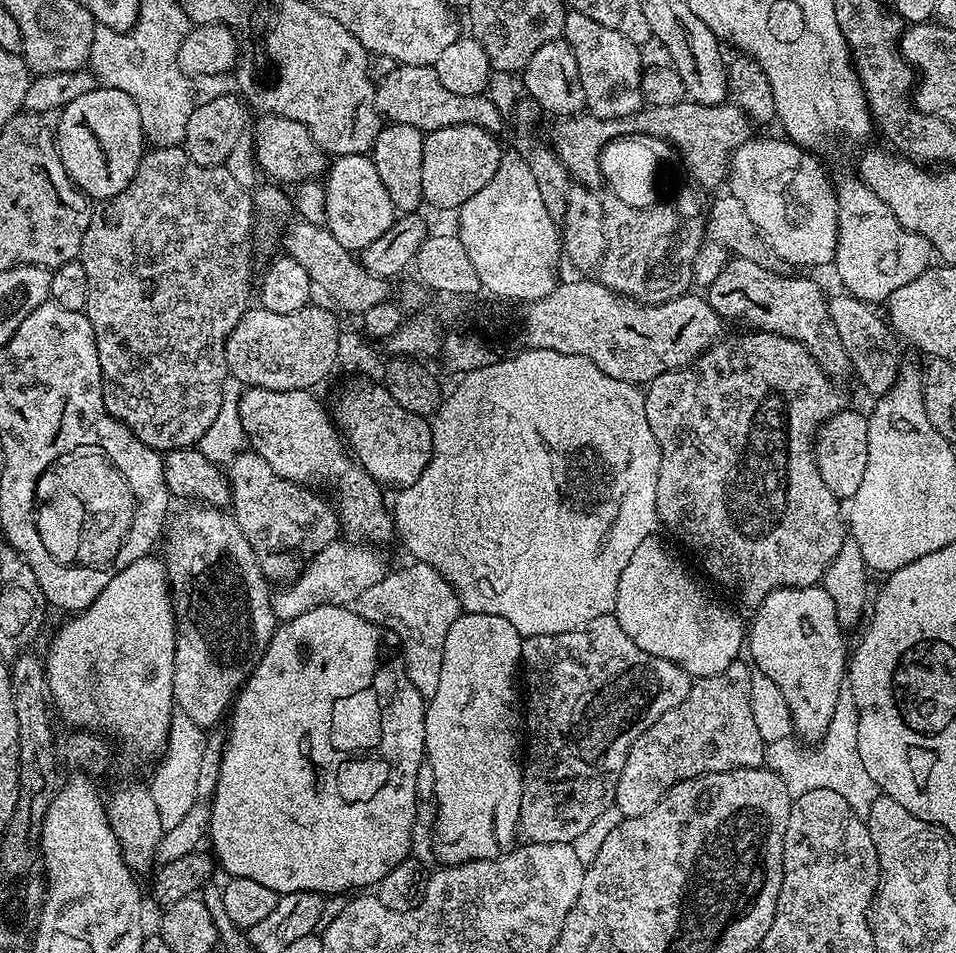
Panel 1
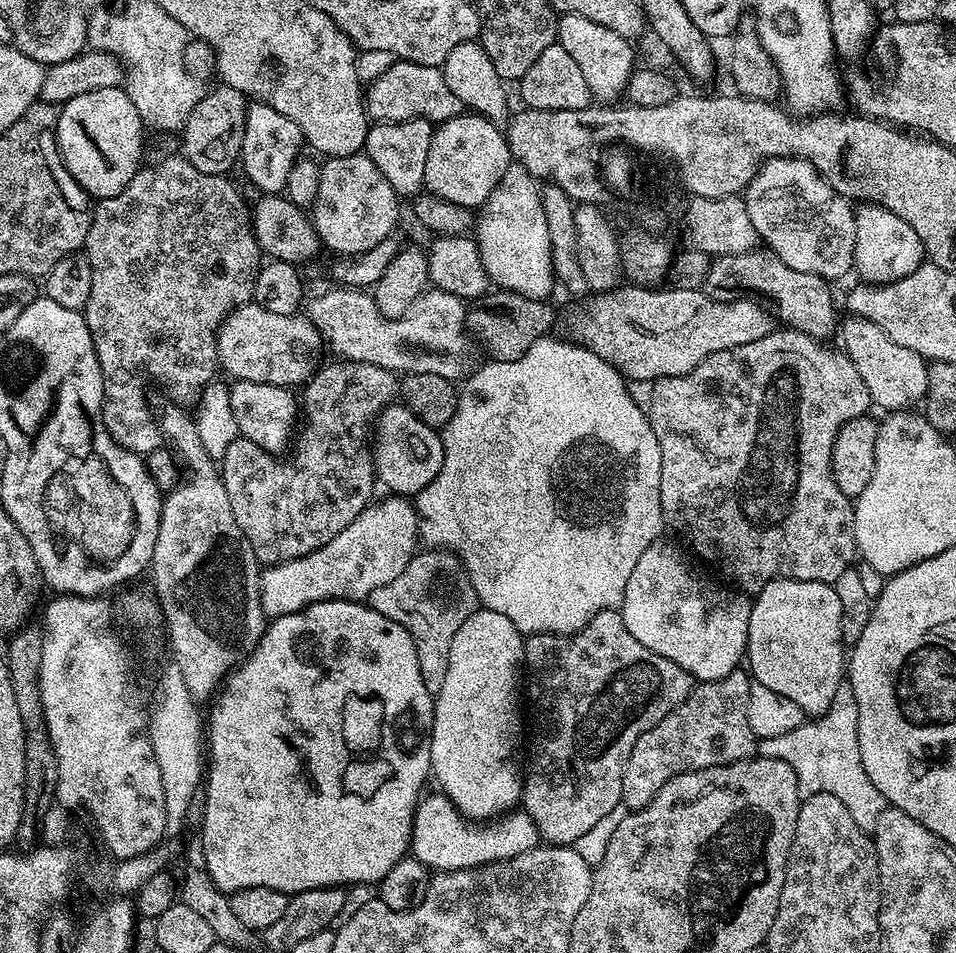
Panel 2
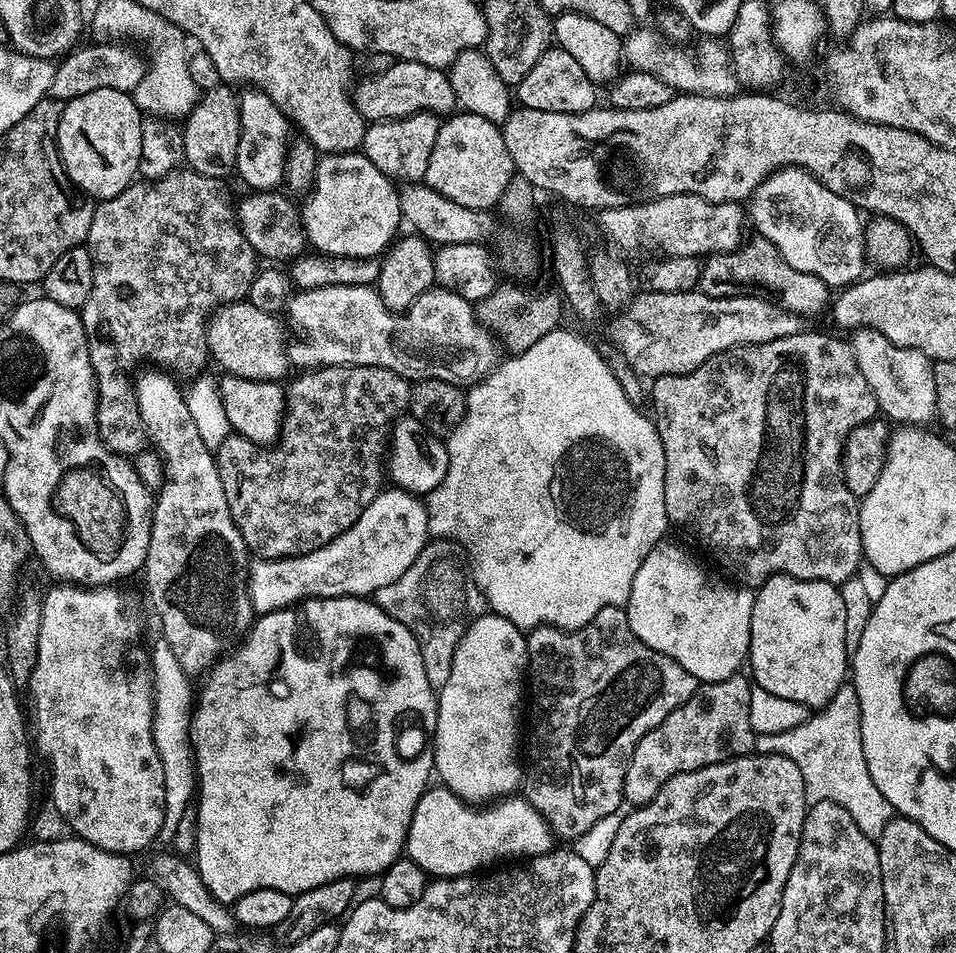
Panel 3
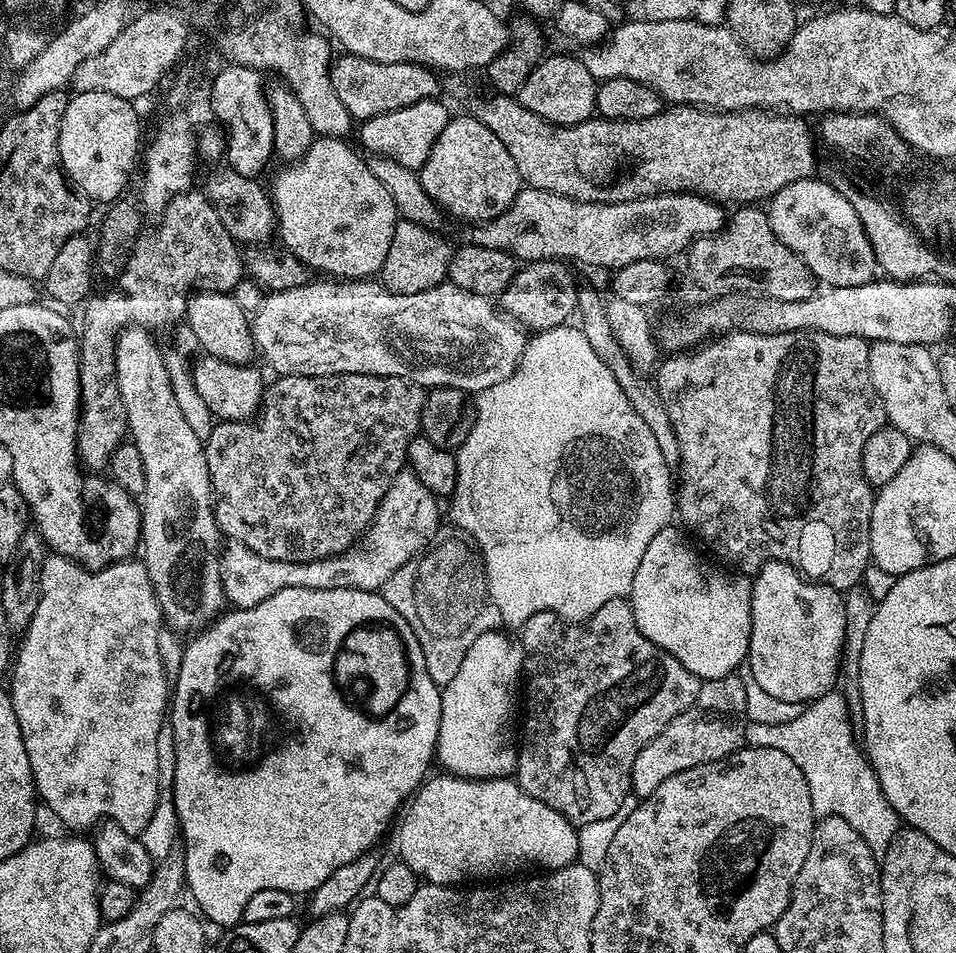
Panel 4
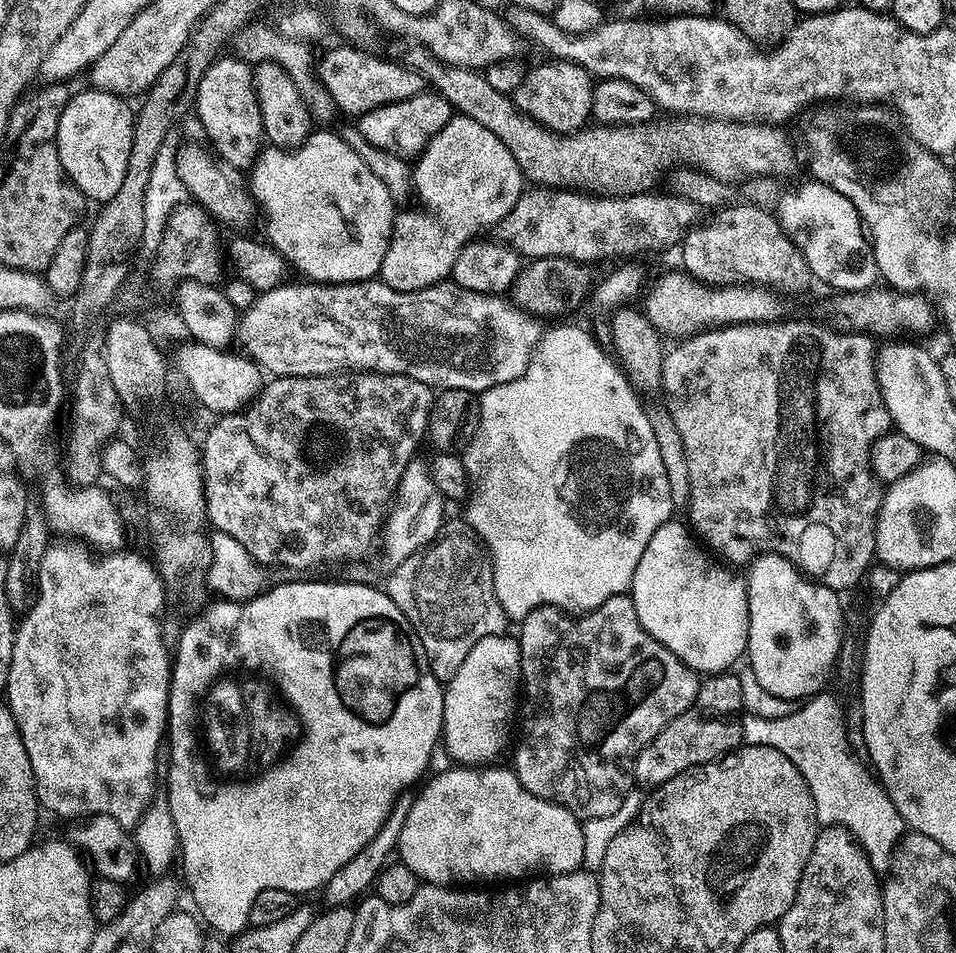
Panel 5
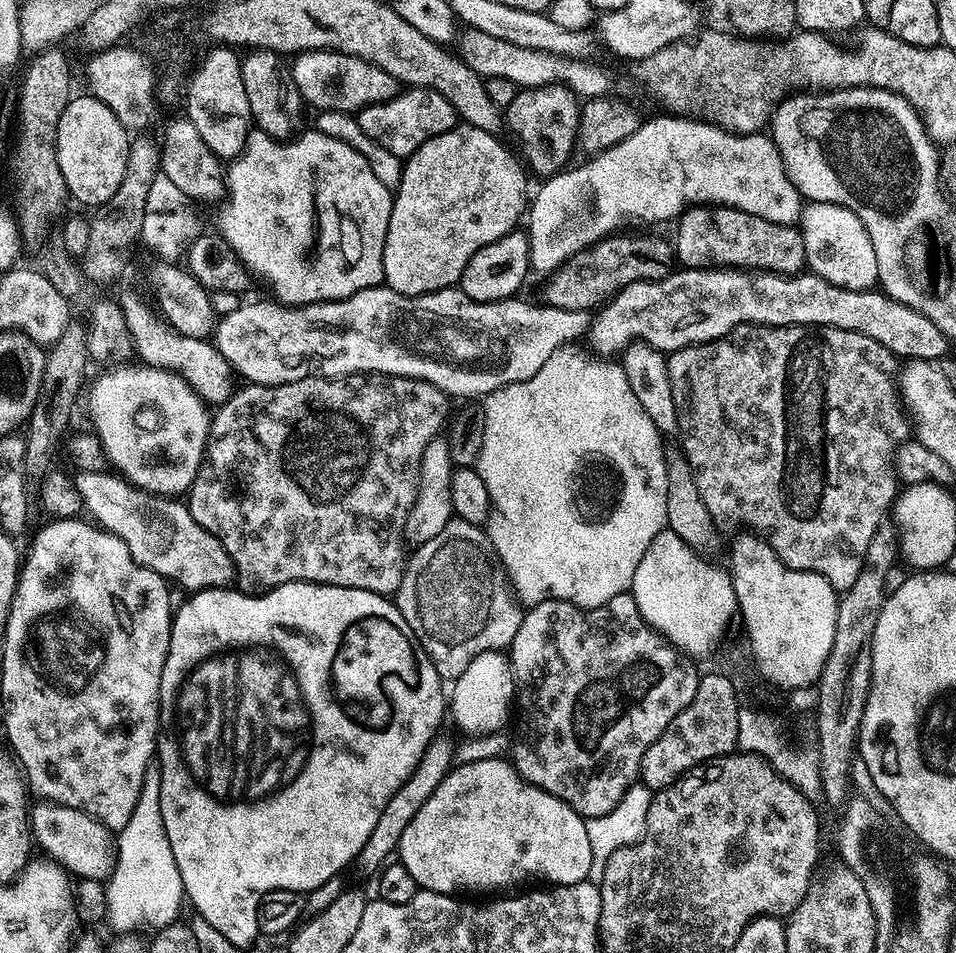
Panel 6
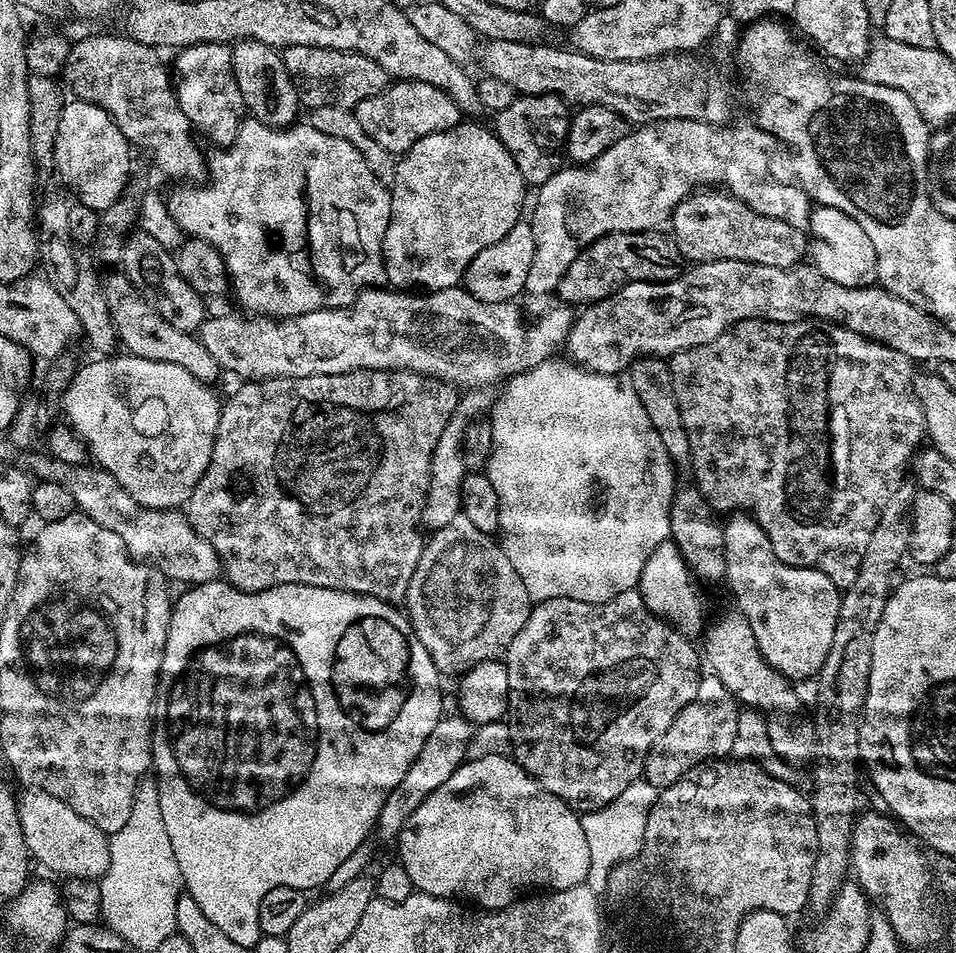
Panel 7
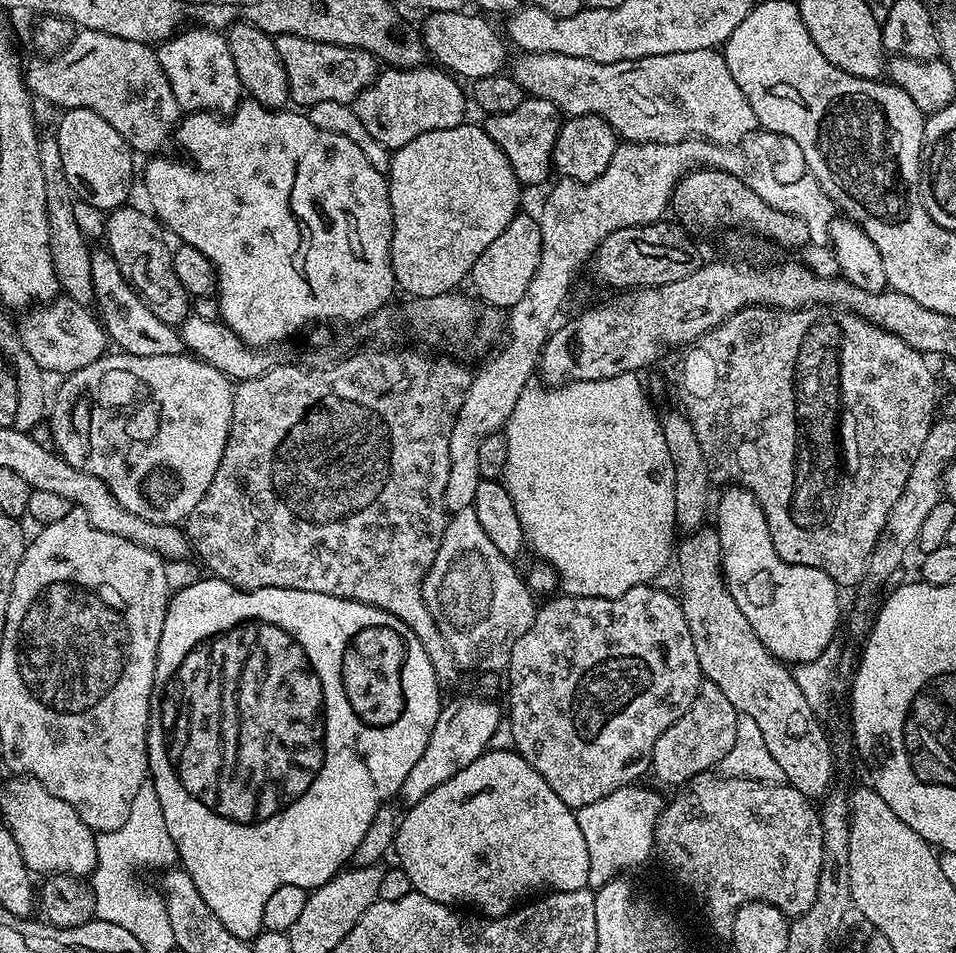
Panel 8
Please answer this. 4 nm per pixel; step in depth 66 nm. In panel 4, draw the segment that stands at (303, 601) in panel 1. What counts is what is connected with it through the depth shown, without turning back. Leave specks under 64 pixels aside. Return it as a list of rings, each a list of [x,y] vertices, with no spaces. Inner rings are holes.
[[[405,470],[399,472],[390,486],[390,490],[382,498],[382,502],[376,511],[376,517],[368,525],[367,532],[360,537],[358,546],[347,548],[345,552],[339,552],[336,556],[327,556],[321,560],[311,560],[305,564],[287,564],[277,560],[263,560],[258,554],[254,554],[249,548],[239,546],[225,547],[222,552],[222,572],[225,589],[232,590],[236,576],[240,572],[240,589],[236,592],[236,608],[253,608],[258,602],[273,596],[280,588],[295,588],[301,582],[303,587],[317,588],[318,590],[330,590],[331,588],[357,588],[363,592],[375,592],[383,589],[384,583],[396,573],[406,562],[429,547],[430,541],[437,535],[436,527],[440,524],[440,508],[438,497],[429,490],[416,476],[415,472]]]

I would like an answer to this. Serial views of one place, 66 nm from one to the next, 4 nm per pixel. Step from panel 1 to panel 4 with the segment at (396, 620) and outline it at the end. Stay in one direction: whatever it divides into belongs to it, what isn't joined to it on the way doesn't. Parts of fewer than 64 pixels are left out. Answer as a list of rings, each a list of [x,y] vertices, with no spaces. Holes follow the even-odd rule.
[[[437,539],[419,556],[402,565],[382,589],[386,602],[390,602],[390,606],[406,618],[410,630],[414,630],[426,658],[426,671],[441,690],[458,674],[466,650],[470,650],[482,634],[495,632],[502,624],[498,606],[490,598],[479,551],[467,539],[459,539]]]

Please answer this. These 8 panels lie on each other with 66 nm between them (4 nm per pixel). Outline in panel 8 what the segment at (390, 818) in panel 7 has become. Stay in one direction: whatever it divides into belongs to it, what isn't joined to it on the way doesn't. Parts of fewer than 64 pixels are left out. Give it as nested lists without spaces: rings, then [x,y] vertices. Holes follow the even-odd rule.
[[[460,696],[441,707],[438,722],[434,722],[434,730],[430,730],[430,742],[426,742],[426,750],[422,750],[422,758],[414,762],[410,774],[406,774],[406,782],[402,782],[398,800],[404,806],[422,802],[430,790],[442,786],[458,770],[466,770],[474,758],[489,751],[489,742],[502,719],[502,708],[492,700],[483,700],[480,696]]]

